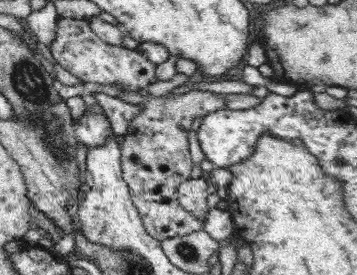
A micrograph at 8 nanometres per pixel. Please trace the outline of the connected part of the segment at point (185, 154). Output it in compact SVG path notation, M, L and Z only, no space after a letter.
M197 90L176 96L169 96L169 93L164 97L149 95L142 103L144 110L130 121L121 149L122 175L146 230L159 241L204 229L206 220L185 210L179 204L176 191L182 182L191 179L193 171L188 136L193 121L227 108L225 96Z

